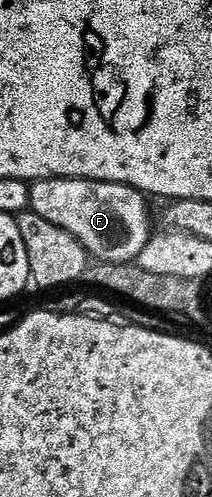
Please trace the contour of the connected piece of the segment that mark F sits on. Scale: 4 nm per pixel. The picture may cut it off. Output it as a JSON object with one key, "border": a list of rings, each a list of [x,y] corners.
{"border":[[[49,178],[48,180],[35,182],[30,187],[30,209],[36,212],[36,216],[44,216],[44,220],[56,224],[56,228],[64,228],[64,232],[76,236],[76,240],[80,240],[80,244],[86,250],[87,255],[102,264],[108,262],[112,264],[130,264],[138,259],[140,252],[144,252],[144,244],[148,244],[152,233],[152,227],[150,227],[150,210],[146,207],[146,202],[148,202],[147,195],[141,194],[138,190],[133,190],[131,186],[116,184],[115,182],[89,182],[83,178]]]}

